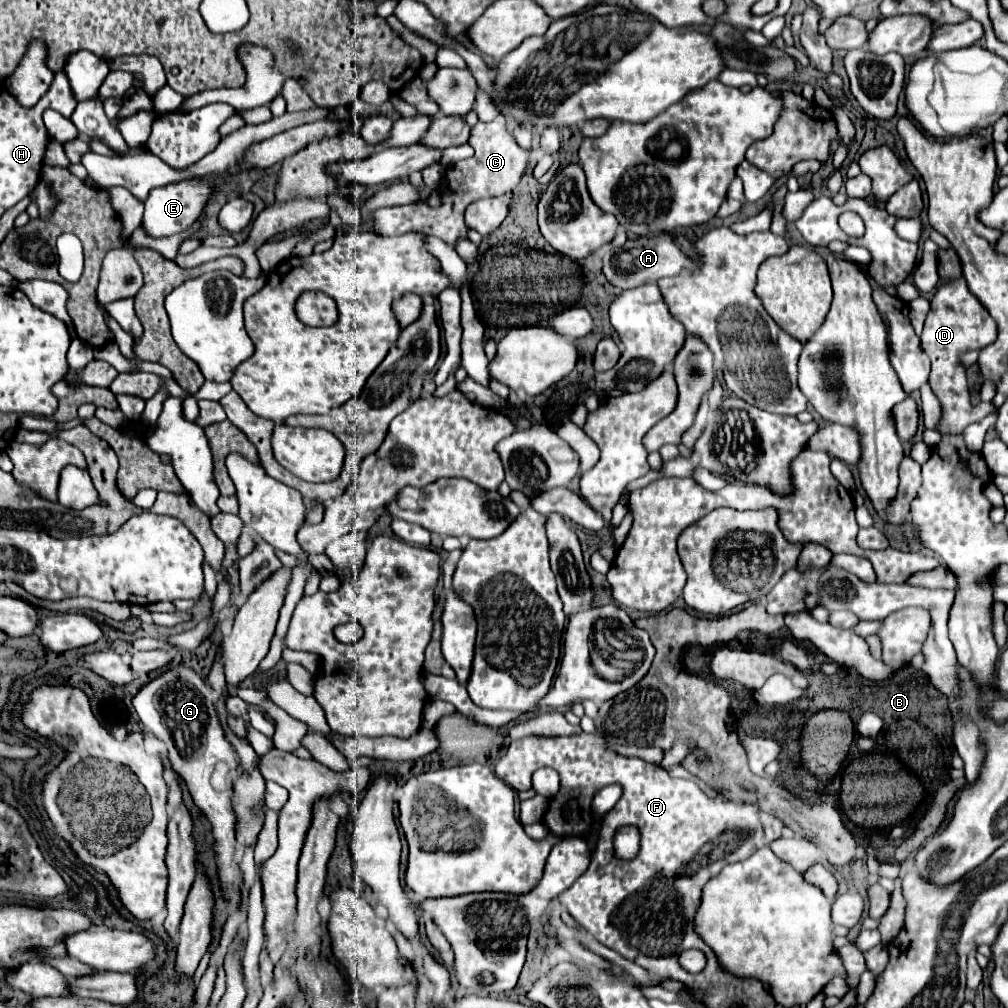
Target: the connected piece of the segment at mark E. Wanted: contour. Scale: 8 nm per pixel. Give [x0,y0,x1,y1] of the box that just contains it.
[142,176,222,238]

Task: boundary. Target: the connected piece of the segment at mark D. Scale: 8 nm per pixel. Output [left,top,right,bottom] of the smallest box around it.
[920,278,996,434]

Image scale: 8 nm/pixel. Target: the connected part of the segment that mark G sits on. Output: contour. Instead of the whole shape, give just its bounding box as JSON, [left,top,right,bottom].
[132,664,244,904]

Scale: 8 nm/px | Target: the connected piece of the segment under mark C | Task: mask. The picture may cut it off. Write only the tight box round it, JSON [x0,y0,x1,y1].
[370,120,528,248]

